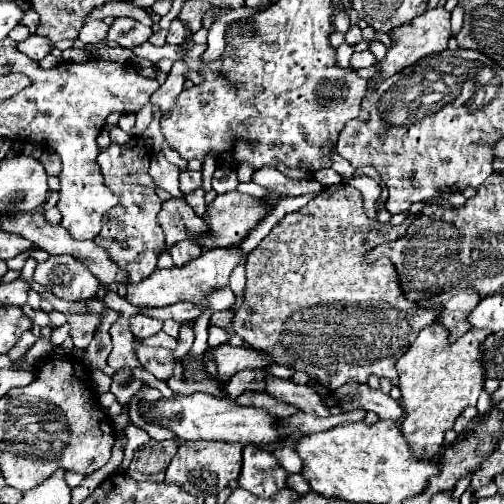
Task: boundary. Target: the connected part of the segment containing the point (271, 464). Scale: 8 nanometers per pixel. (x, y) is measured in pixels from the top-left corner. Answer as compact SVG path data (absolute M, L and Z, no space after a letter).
M246 445L244 447L244 463L240 473L240 487L254 493L256 497L268 499L282 487L286 487L288 473L278 463L278 459L258 447L258 445Z

